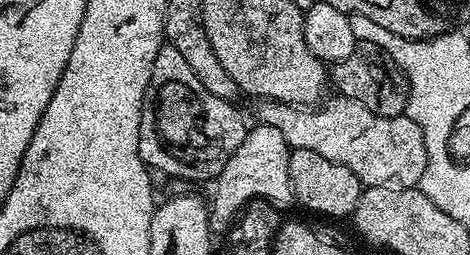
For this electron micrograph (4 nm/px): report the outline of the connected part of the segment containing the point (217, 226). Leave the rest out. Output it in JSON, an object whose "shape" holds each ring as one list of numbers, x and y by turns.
{"shape":[[253,123,245,131,242,138,242,146,230,154,230,162,222,166,222,170,216,176,210,199,210,211,208,225,213,233,227,233,228,223,237,219,238,213,249,201,258,199,266,200,275,206,293,203,292,187,290,186,290,166,288,165,289,146,286,138,282,138,282,130,274,130,274,126]]}

